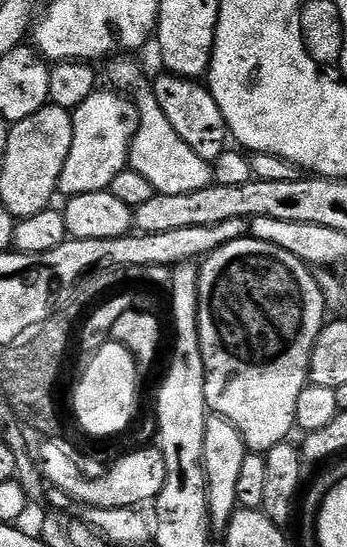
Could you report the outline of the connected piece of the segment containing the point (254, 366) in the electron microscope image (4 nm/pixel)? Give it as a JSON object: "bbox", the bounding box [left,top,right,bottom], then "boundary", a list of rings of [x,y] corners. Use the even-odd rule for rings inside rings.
{"bbox":[198,235,326,454],"boundary":[[[251,235],[245,236],[238,241],[228,241],[220,249],[215,249],[203,258],[199,266],[200,286],[198,287],[198,331],[200,332],[200,350],[204,360],[204,394],[209,410],[215,416],[223,417],[236,428],[242,435],[245,445],[253,453],[265,454],[275,445],[283,445],[289,440],[288,437],[296,429],[296,408],[298,407],[298,395],[302,395],[304,386],[309,384],[308,368],[310,367],[310,355],[314,343],[318,339],[321,329],[326,324],[324,309],[326,302],[324,292],[318,287],[313,270],[299,261],[290,251],[282,251],[271,240],[255,241]]]}

